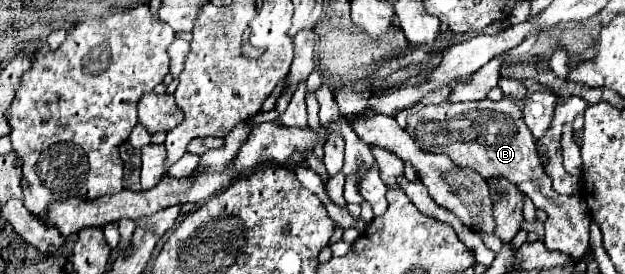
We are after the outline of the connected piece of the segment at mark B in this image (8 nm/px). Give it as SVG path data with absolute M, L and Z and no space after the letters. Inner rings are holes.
M511 98L499 102L479 100L479 102L443 102L437 106L425 106L417 114L409 116L405 128L415 144L431 154L447 154L457 166L471 166L483 178L505 176L509 182L517 184L533 204L547 212L545 238L547 248L555 252L571 254L581 258L589 248L589 224L591 212L583 204L583 196L561 196L551 188L551 180L543 172L541 160L537 156L533 134L523 122L523 112Z

